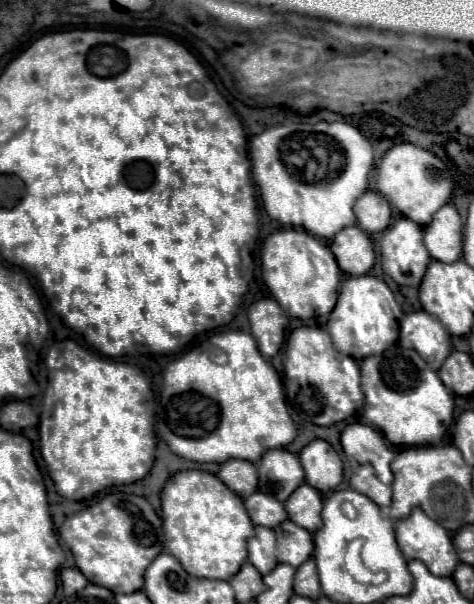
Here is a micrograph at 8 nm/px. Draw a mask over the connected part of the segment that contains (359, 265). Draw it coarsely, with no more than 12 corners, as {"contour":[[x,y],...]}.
{"contour":[[359,226],[343,228],[331,250],[345,274],[373,268],[375,252]]}

